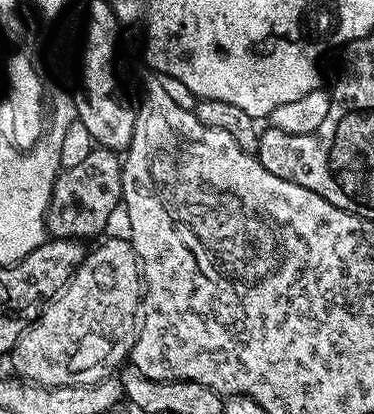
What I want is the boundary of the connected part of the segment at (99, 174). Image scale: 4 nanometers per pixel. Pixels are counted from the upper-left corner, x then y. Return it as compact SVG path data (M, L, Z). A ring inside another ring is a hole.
M94 146L83 162L72 166L71 169L62 170L57 173L57 181L51 188L51 198L45 211L45 227L50 237L58 240L79 240L89 242L92 236L100 237L113 211L118 211L121 199L121 161L122 157L109 148Z

